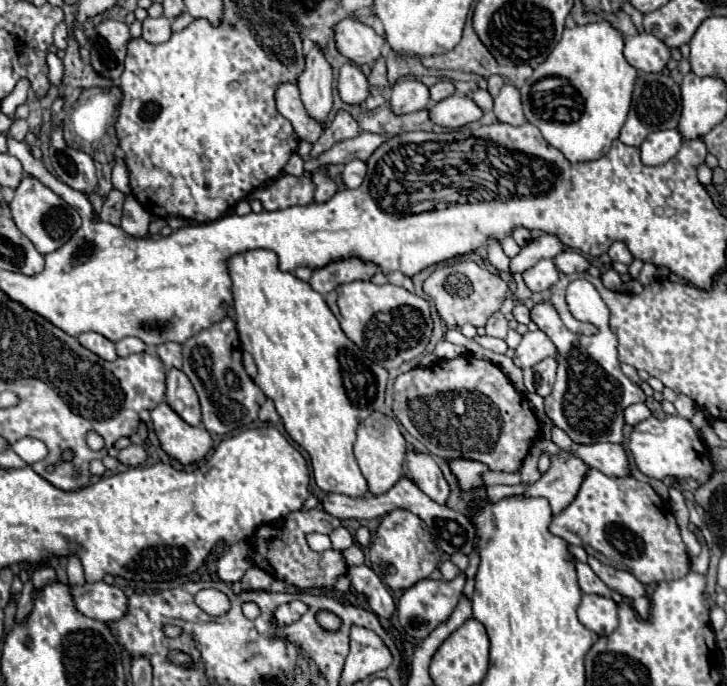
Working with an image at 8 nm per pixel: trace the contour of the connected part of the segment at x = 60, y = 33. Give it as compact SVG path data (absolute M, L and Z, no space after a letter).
M59 23L57 27L55 27L55 33L53 33L53 39L55 39L55 47L57 49L65 49L67 47L67 27L65 27L65 23Z

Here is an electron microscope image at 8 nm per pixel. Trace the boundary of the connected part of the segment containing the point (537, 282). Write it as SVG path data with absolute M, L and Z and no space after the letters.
M541 259L535 267L523 271L523 279L531 291L545 291L557 283L559 271L557 271L553 259Z

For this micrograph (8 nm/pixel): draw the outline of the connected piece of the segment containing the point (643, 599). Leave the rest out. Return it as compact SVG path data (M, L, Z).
M589 557L589 567L597 573L597 577L617 593L629 597L633 601L633 609L641 617L649 617L649 599L645 595L645 587L629 573L623 569L615 569L611 565L601 563L597 557Z

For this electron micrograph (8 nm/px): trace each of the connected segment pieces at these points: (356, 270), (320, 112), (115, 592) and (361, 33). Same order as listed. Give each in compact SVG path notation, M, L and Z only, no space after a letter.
M349 257L349 259L331 261L325 267L315 269L309 283L317 293L327 295L337 285L351 283L351 281L369 281L377 271L379 267L375 263L363 261L357 257Z
M311 43L309 51L305 53L305 59L307 67L299 77L301 99L307 113L323 123L333 107L333 97L331 97L333 69L331 63L325 59L323 49L317 43Z
M105 581L75 585L71 587L71 593L73 593L77 609L83 615L103 623L119 621L129 611L127 595L119 587L107 585Z
M343 19L335 27L337 49L357 67L373 65L381 57L381 47L385 45L385 37L377 35L371 27L357 19Z

